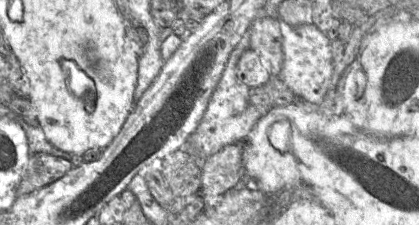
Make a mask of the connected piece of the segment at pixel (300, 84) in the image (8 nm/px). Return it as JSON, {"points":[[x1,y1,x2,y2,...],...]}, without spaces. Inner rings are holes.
{"points":[[280,21,284,60,279,78,297,96,298,101,321,105,332,86,334,63,330,41,313,24,292,27]]}

